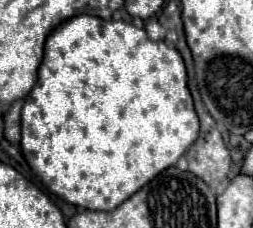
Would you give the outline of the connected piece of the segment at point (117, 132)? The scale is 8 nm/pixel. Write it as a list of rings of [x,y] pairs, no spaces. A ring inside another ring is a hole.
[[[74,16],[60,26],[56,26],[44,44],[44,58],[38,72],[38,82],[30,90],[30,94],[24,100],[20,114],[22,154],[32,164],[32,172],[40,178],[40,182],[50,192],[60,196],[62,200],[82,206],[88,210],[114,210],[120,206],[126,198],[130,198],[134,192],[138,192],[146,182],[150,182],[154,176],[158,176],[162,170],[174,166],[178,158],[186,152],[190,144],[198,138],[198,116],[194,112],[194,102],[190,96],[190,90],[186,86],[186,68],[182,62],[180,52],[174,46],[168,46],[164,40],[154,42],[146,36],[144,28],[136,28],[134,24],[128,24],[124,20],[102,20],[96,16]]]

